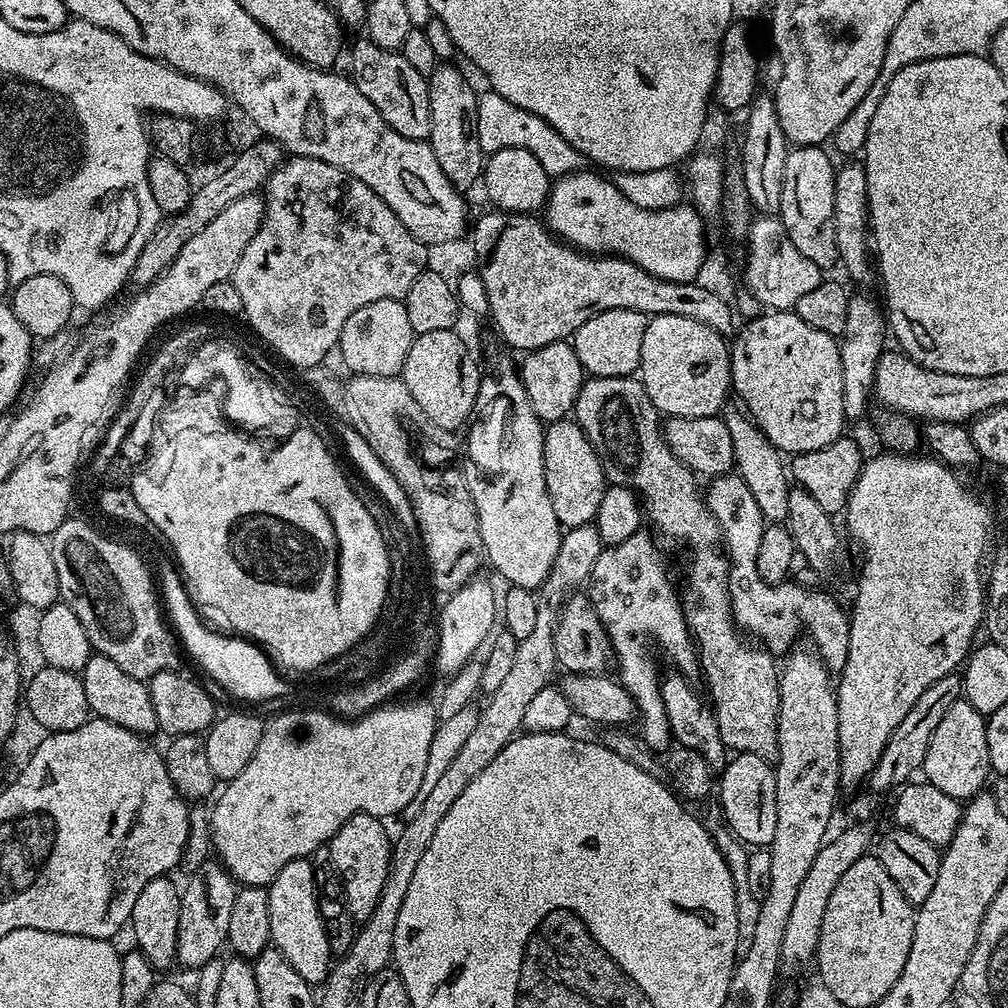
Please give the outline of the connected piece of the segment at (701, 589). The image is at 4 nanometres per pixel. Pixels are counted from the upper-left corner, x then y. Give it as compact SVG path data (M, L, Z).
M635 375L618 378L593 376L585 379L580 387L574 419L586 434L586 438L590 438L590 446L594 446L598 454L607 483L623 484L625 488L632 489L642 501L643 515L652 519L654 527L661 528L666 535L673 536L676 540L685 540L688 543L688 573L684 576L684 588L682 584L682 591L679 593L680 603L700 655L699 667L704 667L704 676L712 687L710 698L716 713L718 734L722 734L724 747L736 754L745 752L769 762L775 761L778 756L780 717L780 677L777 661L776 664L772 661L775 660L773 653L761 650L755 643L745 639L732 619L732 603L728 593L728 557L724 551L720 527L714 514L708 509L705 493L696 485L697 474L671 452L665 439L661 413L656 411L654 402L650 402L650 394L646 394L644 384Z

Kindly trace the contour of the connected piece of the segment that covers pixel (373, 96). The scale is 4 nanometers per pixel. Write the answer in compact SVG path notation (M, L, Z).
M361 38L352 48L352 72L350 78L374 102L378 114L398 134L411 140L427 140L430 134L430 98L428 81L399 51L391 52L374 41Z

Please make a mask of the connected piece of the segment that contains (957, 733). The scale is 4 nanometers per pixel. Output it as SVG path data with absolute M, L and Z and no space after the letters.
M963 698L956 700L954 706L950 706L950 710L946 710L946 714L942 714L942 722L938 722L938 730L934 730L934 734L930 738L930 746L926 750L926 758L922 769L922 776L925 781L934 786L938 786L938 790L942 790L942 794L950 794L950 798L967 802L974 796L980 795L985 791L984 784L990 777L990 754L986 750L986 717L978 710L974 710L974 706L970 706L970 702Z

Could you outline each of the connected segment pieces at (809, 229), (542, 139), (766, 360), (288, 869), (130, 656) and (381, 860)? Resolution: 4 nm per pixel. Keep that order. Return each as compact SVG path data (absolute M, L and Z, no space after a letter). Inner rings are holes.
M796 146L791 149L786 158L786 170L782 174L782 202L778 219L784 223L784 232L794 242L802 255L810 258L814 266L821 270L837 267L840 255L838 254L838 242L834 242L834 178L836 168L830 157L824 153L820 146Z
M488 94L478 103L478 122L476 123L476 137L480 148L485 154L491 154L507 148L521 148L530 150L538 162L542 162L542 170L550 178L570 176L581 167L582 157L554 126L547 124L538 114L530 114L530 110L522 110L522 106L514 106L514 102L506 102L501 96Z
M768 310L763 314L749 319L748 325L735 333L730 348L735 395L740 395L743 411L781 453L822 450L822 446L840 439L846 427L837 337L814 330L794 310Z
M311 859L286 862L282 870L267 885L270 902L271 947L284 955L286 962L302 974L302 978L313 986L323 985L334 955L327 942L324 928L325 917L320 914L320 900L316 897L316 872Z
M69 518L62 522L62 526L58 526L58 530L52 533L50 537L50 547L52 549L52 557L54 558L54 570L58 570L58 586L60 587L60 600L70 606L70 610L74 610L74 614L78 614L78 622L82 622L82 630L86 630L88 641L92 643L93 649L99 655L110 658L110 662L114 662L114 666L118 666L122 670L126 670L126 674L130 674L134 678L142 681L149 681L154 674L159 672L170 672L181 667L180 656L178 651L178 640L170 631L169 625L166 623L165 613L162 611L161 601L158 599L158 588L154 583L154 576L148 573L148 568L144 565L144 560L132 548L127 548L124 544L119 544L116 540L111 540L108 536L103 536L100 532L95 532L88 524L83 524L80 520Z
M354 814L340 827L327 846L331 854L331 867L336 867L340 880L344 883L344 900L348 903L347 915L356 922L363 922L374 914L378 898L382 898L382 888L386 886L386 876L392 858L390 832L384 829L385 821L379 816Z

